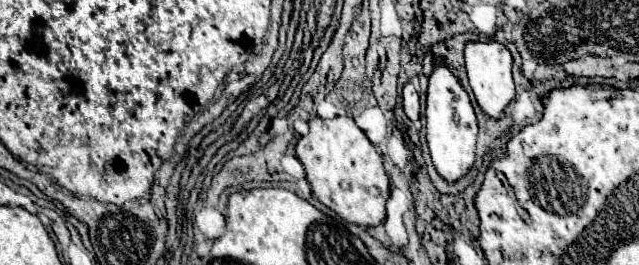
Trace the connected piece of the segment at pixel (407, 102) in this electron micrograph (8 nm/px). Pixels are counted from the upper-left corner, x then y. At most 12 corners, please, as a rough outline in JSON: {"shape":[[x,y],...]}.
{"shape":[[412,83],[404,85],[404,113],[410,121],[420,119],[420,103]]}

